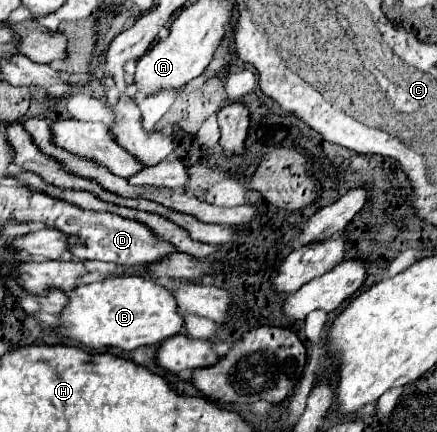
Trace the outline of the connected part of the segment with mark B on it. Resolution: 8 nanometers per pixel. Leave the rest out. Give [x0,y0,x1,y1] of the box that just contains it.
[61,273,185,352]

